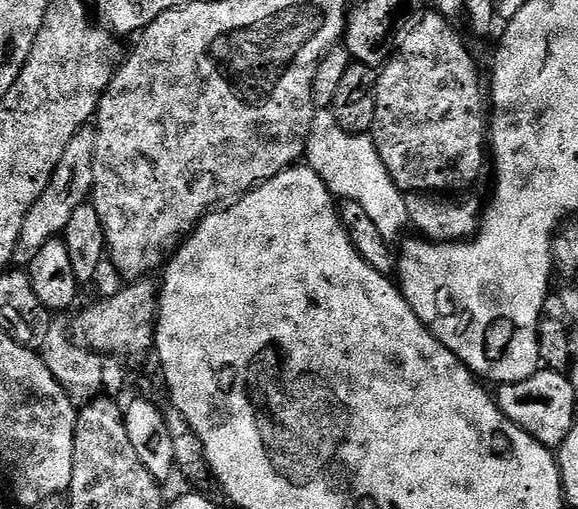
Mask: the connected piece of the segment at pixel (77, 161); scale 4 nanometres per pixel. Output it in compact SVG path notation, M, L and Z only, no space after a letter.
M92 127L81 128L71 142L67 142L67 150L63 150L63 158L59 158L59 166L55 166L55 174L51 174L51 182L43 194L39 194L39 202L27 210L27 218L23 218L21 241L17 244L16 263L28 265L47 246L47 242L58 239L64 233L71 214L79 210L81 204L90 199L95 178L95 150L97 134Z

